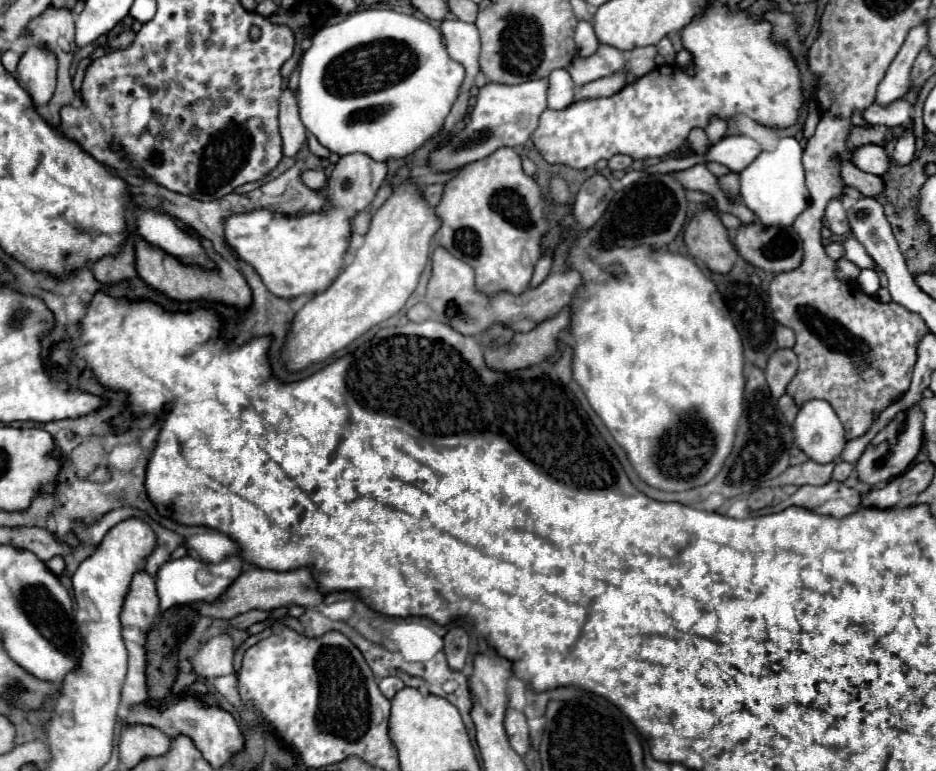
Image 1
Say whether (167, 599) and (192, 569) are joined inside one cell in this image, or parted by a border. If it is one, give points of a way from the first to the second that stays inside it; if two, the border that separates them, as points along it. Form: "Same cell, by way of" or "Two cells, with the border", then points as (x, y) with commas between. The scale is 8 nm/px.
Same cell, by way of (179, 581)

